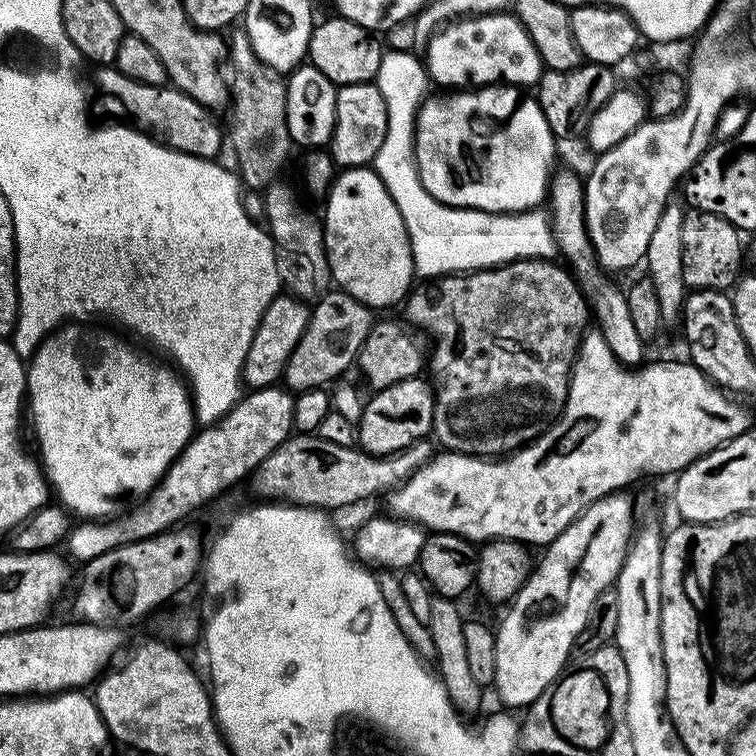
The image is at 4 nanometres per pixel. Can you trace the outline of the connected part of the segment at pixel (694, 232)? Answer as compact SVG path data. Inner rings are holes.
M689 211L682 222L682 278L685 289L731 289L741 271L740 239L741 233L729 220L709 212Z

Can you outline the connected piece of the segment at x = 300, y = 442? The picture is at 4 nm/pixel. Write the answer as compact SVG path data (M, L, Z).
M293 434L274 454L256 467L250 482L256 487L257 497L268 502L287 502L305 508L333 510L368 500L371 496L387 494L409 480L420 467L431 460L434 448L427 439L419 440L389 456L372 456L359 446L347 448L315 434Z

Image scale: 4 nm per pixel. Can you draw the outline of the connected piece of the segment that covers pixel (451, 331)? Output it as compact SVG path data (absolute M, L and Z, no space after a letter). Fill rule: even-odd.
M533 258L530 260L513 260L511 264L502 264L494 268L478 268L475 272L449 274L441 276L428 288L428 292L413 291L403 305L404 312L420 328L425 328L432 335L436 349L430 354L434 395L436 405L432 414L431 435L441 440L443 447L449 452L461 452L467 456L483 456L499 458L507 453L516 451L530 440L536 439L542 431L542 425L549 418L555 417L564 407L564 399L568 396L568 381L572 375L572 361L576 359L576 349L580 346L580 338L590 324L590 309L579 283L572 280L548 258Z

